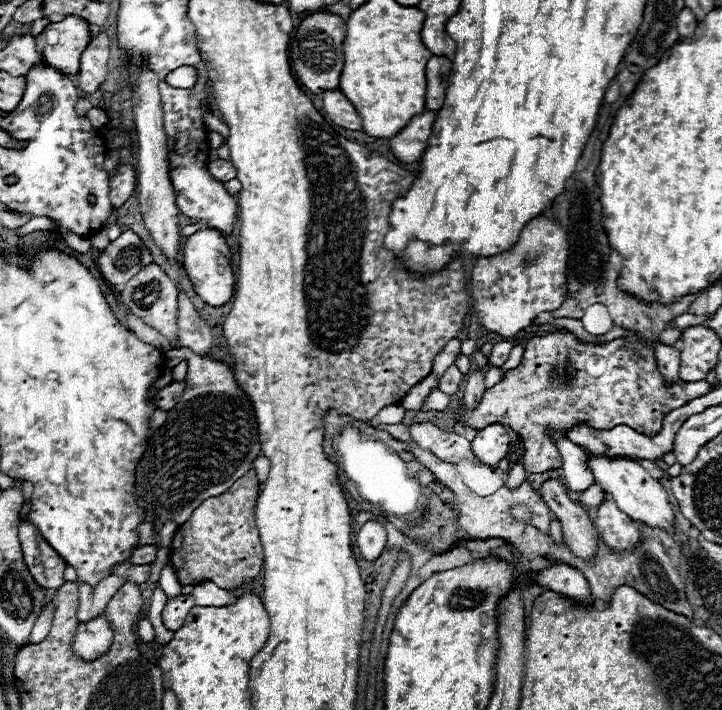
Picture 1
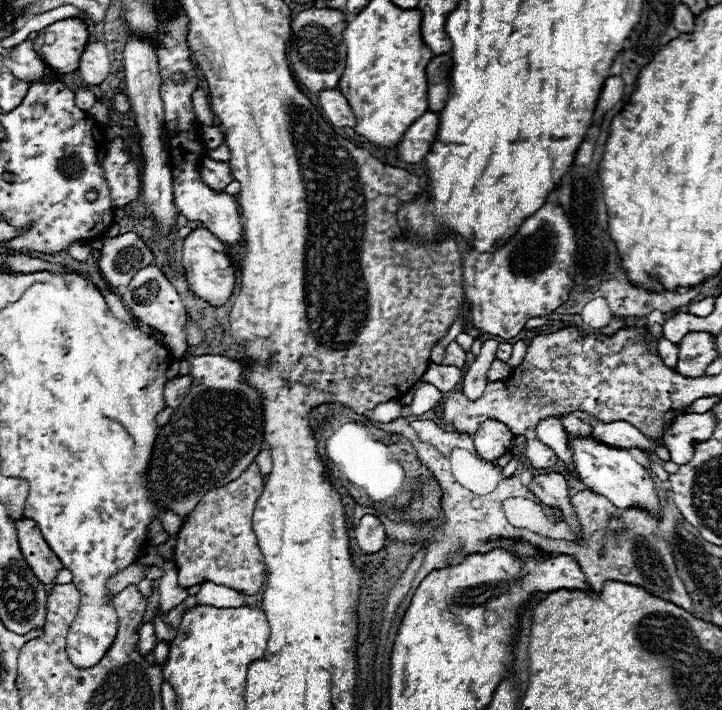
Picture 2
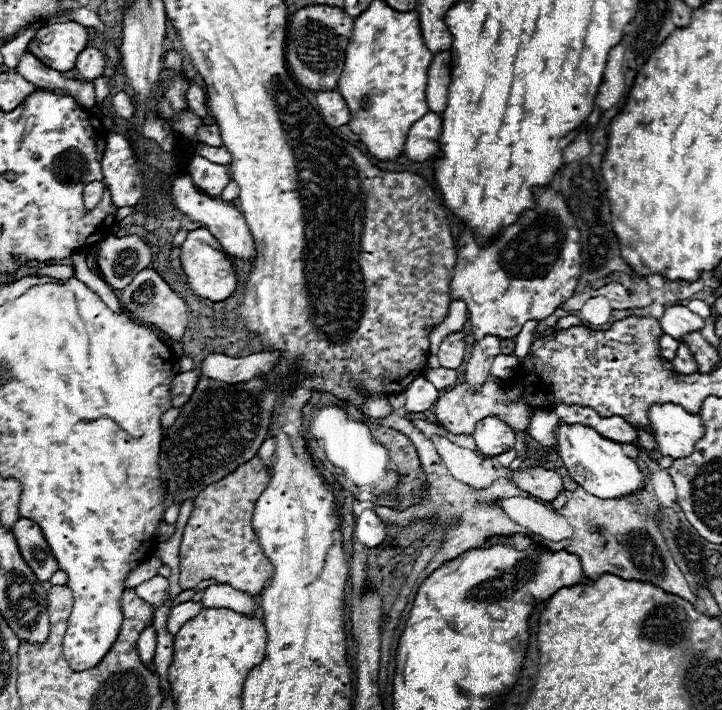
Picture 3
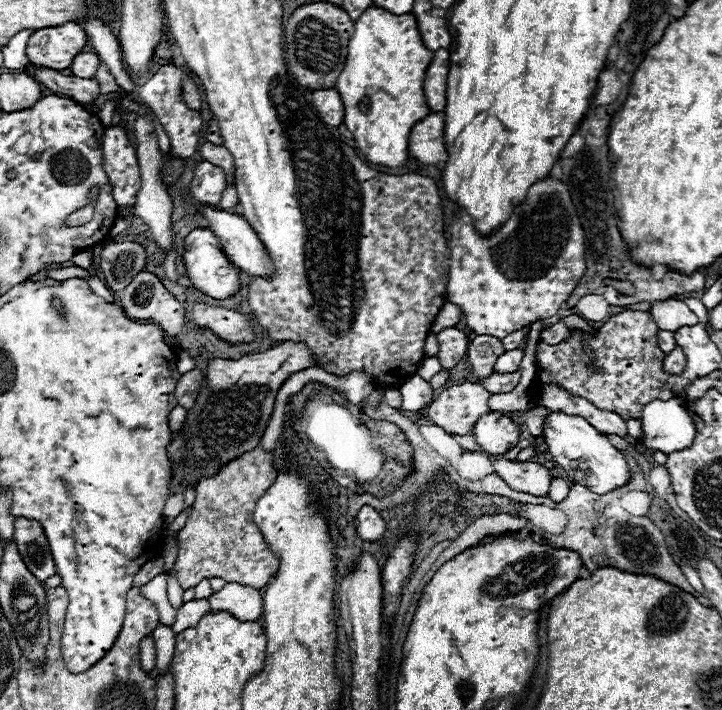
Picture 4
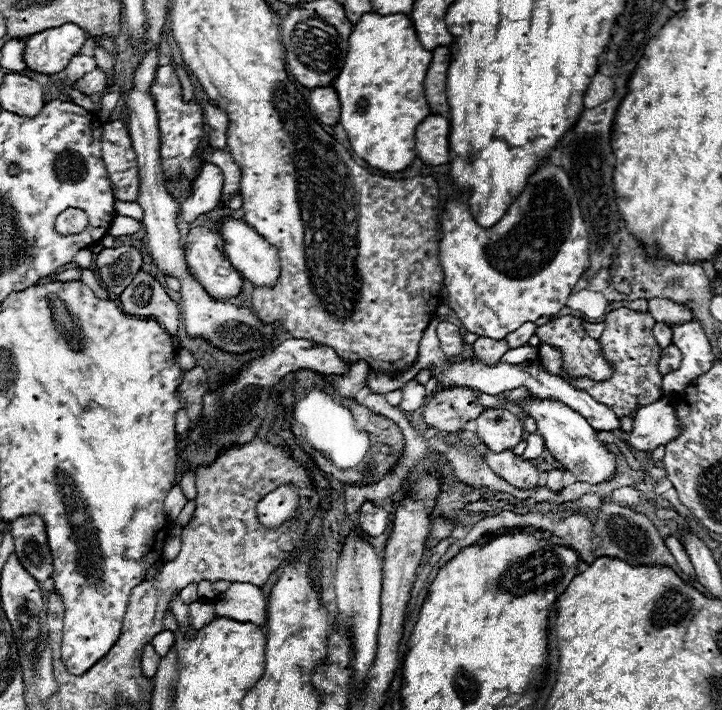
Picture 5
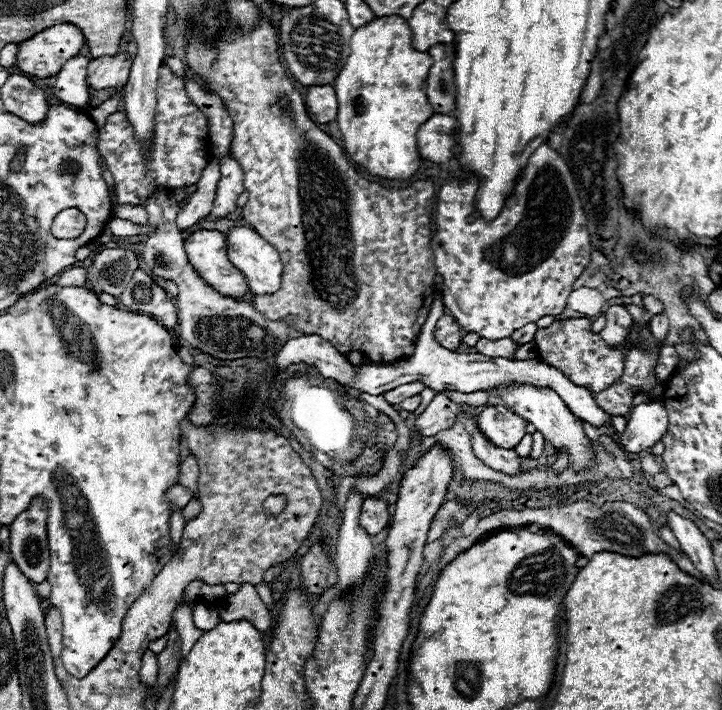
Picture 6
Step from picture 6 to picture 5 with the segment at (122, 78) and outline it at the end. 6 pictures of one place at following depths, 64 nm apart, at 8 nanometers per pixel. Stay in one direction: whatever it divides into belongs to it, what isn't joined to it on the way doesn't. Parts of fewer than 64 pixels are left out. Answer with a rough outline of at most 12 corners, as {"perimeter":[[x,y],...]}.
{"perimeter":[[96,68],[74,84],[84,96],[106,90],[106,76]]}

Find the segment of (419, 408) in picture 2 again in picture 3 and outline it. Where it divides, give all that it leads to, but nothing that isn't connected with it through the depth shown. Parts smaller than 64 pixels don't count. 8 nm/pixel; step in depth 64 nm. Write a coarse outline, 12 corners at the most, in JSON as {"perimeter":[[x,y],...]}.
{"perimeter":[[420,376],[404,390],[404,410],[432,408],[440,394]]}

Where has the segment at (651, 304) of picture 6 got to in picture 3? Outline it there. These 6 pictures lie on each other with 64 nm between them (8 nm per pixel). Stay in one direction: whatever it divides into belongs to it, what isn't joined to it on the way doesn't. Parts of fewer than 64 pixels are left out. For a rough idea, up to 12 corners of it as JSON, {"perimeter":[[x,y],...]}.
{"perimeter":[[668,306],[660,320],[666,334],[680,342],[702,330],[704,318],[686,306]]}

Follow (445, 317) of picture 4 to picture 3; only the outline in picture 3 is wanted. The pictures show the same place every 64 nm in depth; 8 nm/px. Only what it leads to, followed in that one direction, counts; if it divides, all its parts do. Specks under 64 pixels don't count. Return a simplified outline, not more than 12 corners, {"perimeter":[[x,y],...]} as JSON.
{"perimeter":[[450,304],[448,318],[430,336],[430,354],[438,354],[442,340],[460,332],[466,304]]}

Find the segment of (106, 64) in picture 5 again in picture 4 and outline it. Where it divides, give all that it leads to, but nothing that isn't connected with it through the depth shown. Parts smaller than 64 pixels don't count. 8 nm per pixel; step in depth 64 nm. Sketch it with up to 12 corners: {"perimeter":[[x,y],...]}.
{"perimeter":[[100,60],[95,78],[100,94],[116,92],[120,88],[108,68]]}

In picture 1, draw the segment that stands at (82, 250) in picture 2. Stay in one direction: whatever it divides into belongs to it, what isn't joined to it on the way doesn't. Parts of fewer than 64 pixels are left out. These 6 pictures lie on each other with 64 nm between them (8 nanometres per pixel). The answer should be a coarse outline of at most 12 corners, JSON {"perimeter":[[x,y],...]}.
{"perimeter":[[67,232],[64,240],[68,247],[78,254],[91,249],[88,238]]}

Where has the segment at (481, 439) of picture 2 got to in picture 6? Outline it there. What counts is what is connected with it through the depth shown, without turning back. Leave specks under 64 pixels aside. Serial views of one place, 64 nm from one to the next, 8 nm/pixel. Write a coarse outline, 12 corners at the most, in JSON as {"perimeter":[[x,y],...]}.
{"perimeter":[[506,406],[478,414],[480,432],[498,448],[514,448],[526,424]]}

